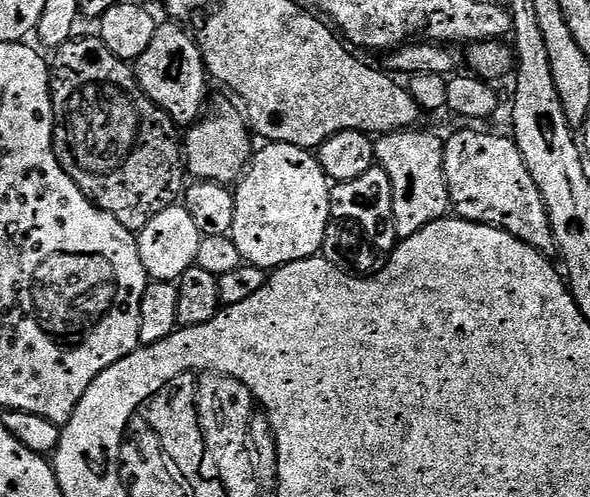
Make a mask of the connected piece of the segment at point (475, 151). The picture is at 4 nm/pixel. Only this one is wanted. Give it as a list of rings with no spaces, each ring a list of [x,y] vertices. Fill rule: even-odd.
[[[466,126],[463,132],[454,132],[444,140],[444,174],[450,195],[450,207],[459,220],[471,220],[477,224],[487,224],[504,230],[520,242],[528,242],[536,250],[550,254],[555,251],[554,231],[544,206],[544,198],[528,174],[528,166],[520,154],[518,145],[509,135],[493,136],[490,132],[473,132],[473,127]]]

